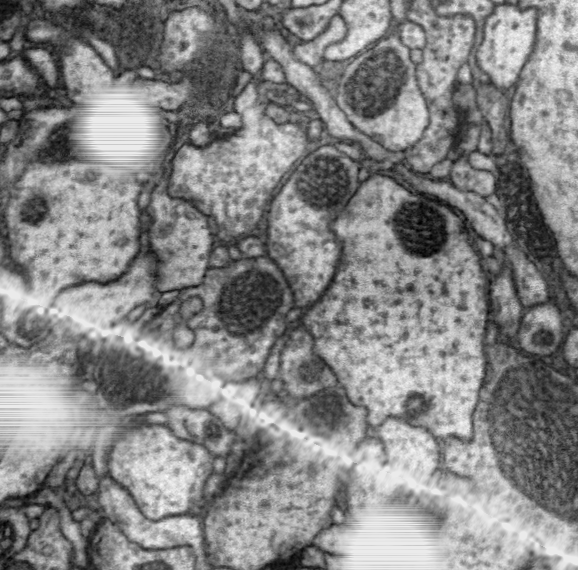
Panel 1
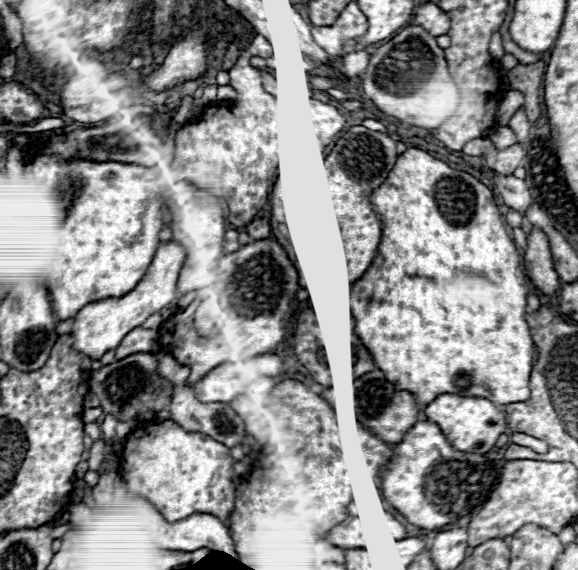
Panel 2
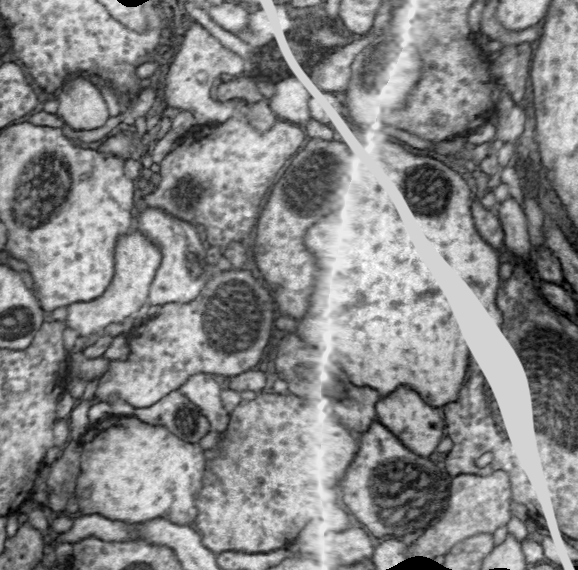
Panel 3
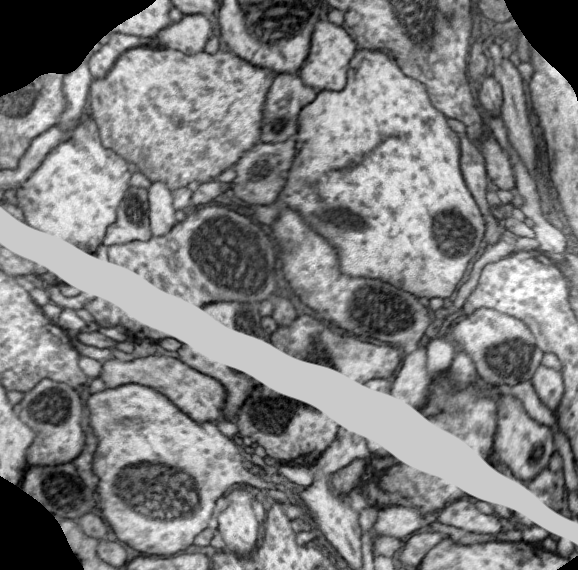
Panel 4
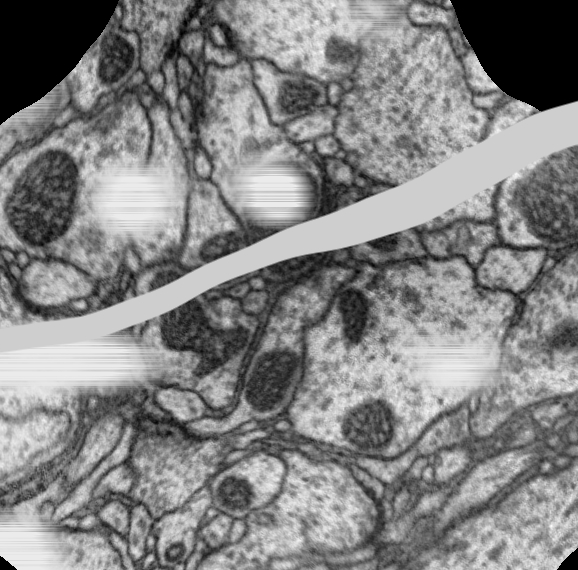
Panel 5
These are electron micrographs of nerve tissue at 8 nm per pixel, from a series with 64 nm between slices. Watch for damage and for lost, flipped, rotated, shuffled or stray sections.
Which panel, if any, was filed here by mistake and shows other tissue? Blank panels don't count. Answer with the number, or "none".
none

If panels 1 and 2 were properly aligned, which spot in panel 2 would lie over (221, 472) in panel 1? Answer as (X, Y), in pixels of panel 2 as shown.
(242, 468)

